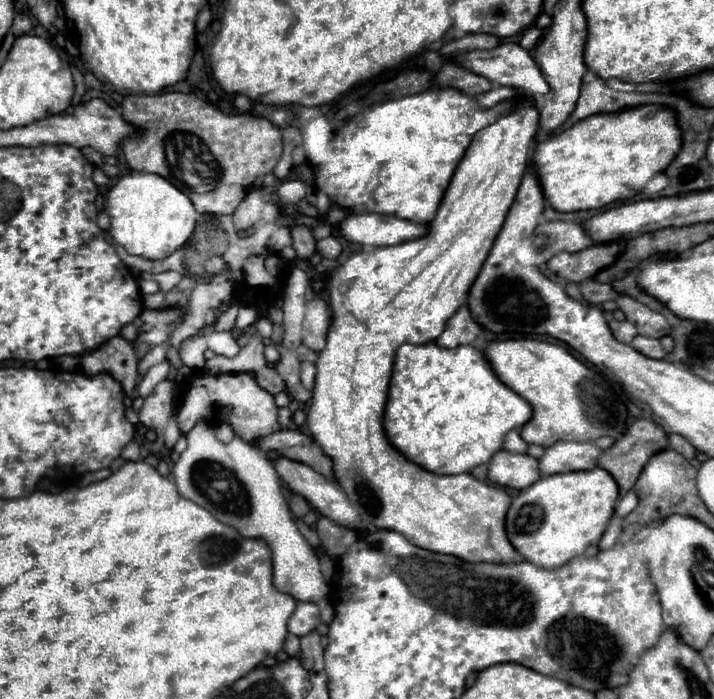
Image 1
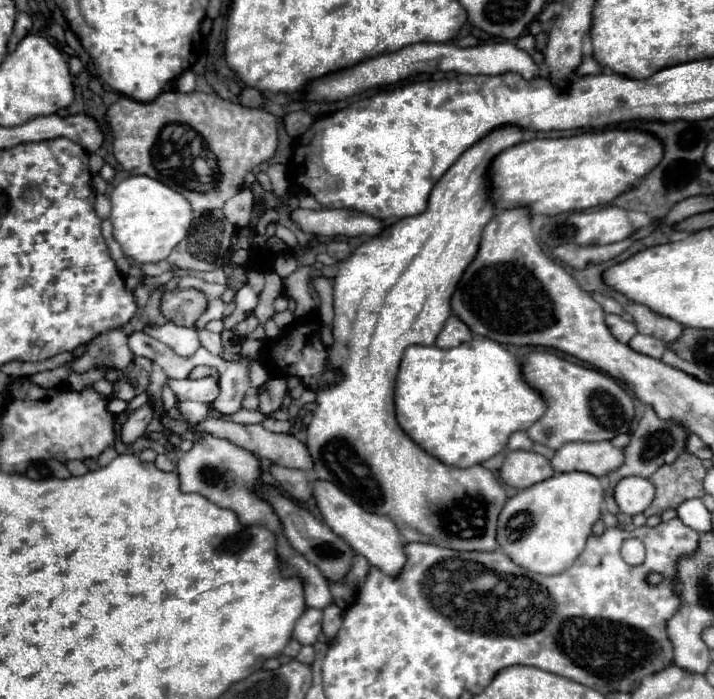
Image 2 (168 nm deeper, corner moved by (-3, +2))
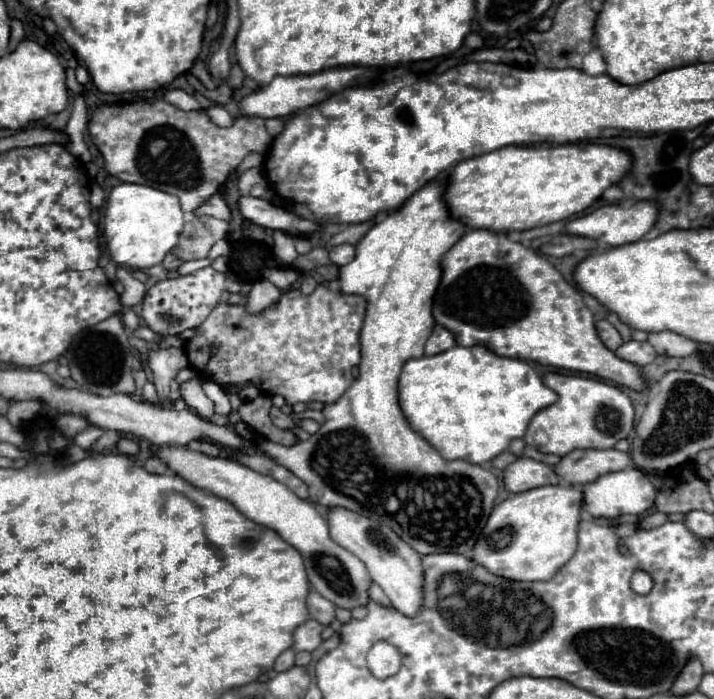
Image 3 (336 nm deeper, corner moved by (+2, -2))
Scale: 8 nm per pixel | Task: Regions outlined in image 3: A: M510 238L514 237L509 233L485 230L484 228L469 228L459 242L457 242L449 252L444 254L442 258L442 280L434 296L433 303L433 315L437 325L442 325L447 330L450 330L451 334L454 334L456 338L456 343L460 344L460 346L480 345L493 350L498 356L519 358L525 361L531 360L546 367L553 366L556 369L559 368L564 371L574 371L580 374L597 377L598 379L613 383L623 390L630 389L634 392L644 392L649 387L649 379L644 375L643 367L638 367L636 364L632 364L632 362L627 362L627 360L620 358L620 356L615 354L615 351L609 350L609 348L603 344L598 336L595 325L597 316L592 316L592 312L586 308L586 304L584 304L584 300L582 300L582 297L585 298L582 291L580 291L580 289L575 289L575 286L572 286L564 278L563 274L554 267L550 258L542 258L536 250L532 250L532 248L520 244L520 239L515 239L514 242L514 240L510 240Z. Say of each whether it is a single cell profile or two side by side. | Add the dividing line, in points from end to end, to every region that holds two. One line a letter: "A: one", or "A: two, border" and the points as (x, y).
A: one

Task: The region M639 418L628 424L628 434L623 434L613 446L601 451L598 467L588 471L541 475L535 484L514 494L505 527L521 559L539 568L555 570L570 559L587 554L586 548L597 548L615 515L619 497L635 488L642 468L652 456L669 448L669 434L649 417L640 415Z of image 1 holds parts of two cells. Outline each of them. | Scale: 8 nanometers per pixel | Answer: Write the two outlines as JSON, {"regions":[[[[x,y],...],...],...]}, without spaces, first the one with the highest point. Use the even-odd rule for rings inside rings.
{"regions":[[[[640,415],[639,418],[640,420],[636,420],[636,422],[632,420],[627,427],[628,434],[623,434],[621,438],[615,441],[613,446],[601,451],[598,459],[598,467],[604,468],[605,471],[609,472],[609,475],[612,475],[613,480],[616,480],[617,487],[620,490],[620,497],[635,488],[646,462],[655,454],[663,453],[663,450],[669,448],[669,434],[666,434],[663,428],[660,428],[649,417]]],[[[604,468],[541,475],[535,484],[514,494],[505,521],[508,538],[521,559],[528,560],[539,568],[555,570],[567,564],[570,559],[587,554],[586,548],[597,548],[612,516],[615,515],[619,497],[620,490],[616,480]]]]}

